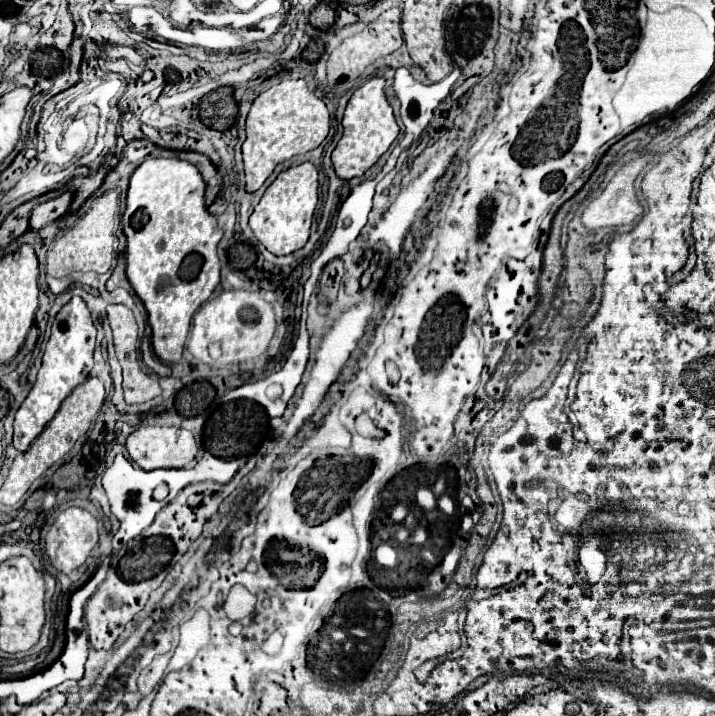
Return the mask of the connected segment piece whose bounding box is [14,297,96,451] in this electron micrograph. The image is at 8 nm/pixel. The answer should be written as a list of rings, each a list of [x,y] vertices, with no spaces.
[[[72,297],[56,315],[52,323],[52,335],[46,343],[46,351],[42,357],[42,367],[38,371],[36,383],[30,389],[28,397],[22,401],[16,421],[14,421],[14,447],[18,451],[26,451],[30,443],[42,433],[46,423],[56,415],[60,403],[72,393],[72,389],[86,381],[92,365],[94,365],[94,341],[96,327],[92,323],[90,311],[82,297]]]

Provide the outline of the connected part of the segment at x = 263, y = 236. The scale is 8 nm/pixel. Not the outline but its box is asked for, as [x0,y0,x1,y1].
[250,161,318,255]

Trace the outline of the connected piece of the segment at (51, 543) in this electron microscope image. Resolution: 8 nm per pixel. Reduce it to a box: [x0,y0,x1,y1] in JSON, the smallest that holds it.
[46,509,98,573]

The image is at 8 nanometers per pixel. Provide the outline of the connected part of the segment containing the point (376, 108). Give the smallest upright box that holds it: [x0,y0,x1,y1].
[332,77,400,179]

